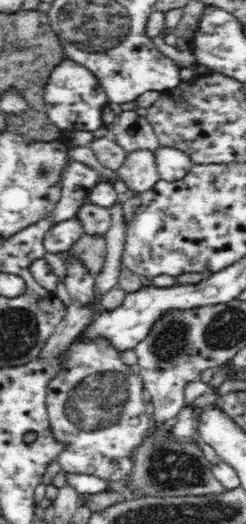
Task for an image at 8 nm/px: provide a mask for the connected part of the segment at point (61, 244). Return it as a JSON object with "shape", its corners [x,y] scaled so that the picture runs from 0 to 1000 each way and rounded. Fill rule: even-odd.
{"shape":[[[313,414],[215,429],[175,452],[175,469],[195,483],[244,485],[280,479],[337,447],[337,429]]]}

